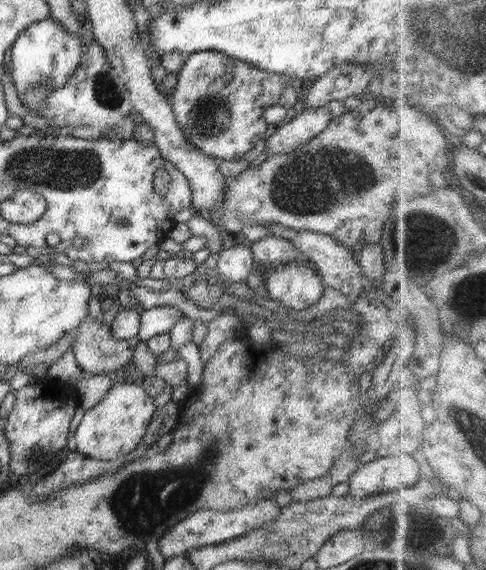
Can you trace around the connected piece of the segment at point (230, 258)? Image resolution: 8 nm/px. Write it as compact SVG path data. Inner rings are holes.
M236 241L219 252L215 271L231 282L245 281L253 269L255 258L248 244Z

